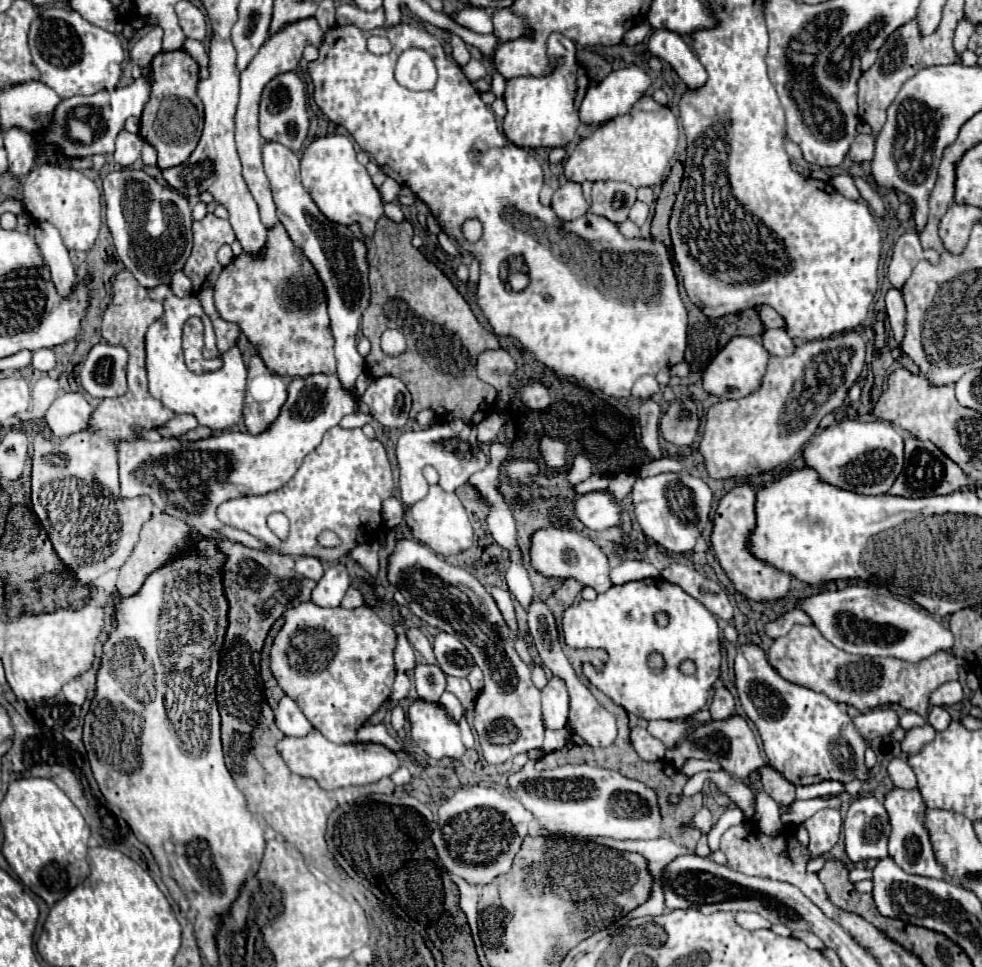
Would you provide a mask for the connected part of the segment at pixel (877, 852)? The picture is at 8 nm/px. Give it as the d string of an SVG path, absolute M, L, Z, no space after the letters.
M861 797L851 803L843 821L843 831L845 853L851 863L887 857L891 825L883 803L875 797Z

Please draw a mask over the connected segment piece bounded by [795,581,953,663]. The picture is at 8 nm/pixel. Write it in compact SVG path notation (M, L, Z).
M853 581L851 585L837 591L825 589L797 599L795 609L805 611L821 635L847 653L889 655L917 663L935 651L949 651L953 647L953 633L935 621L931 613L861 581Z

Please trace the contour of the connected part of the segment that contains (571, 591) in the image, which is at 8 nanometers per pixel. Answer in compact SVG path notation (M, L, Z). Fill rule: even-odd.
M567 579L561 585L561 589L557 589L545 603L547 603L547 607L551 607L551 613L555 617L561 617L561 613L575 601L575 597L577 597L577 593L581 593L581 589L583 589L583 585L579 581Z

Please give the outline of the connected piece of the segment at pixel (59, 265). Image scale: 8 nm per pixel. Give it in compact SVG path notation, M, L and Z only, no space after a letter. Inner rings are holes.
M39 223L35 231L35 241L49 265L55 289L59 291L61 297L67 299L75 287L77 269L71 263L71 257L61 241L59 231L51 223Z

